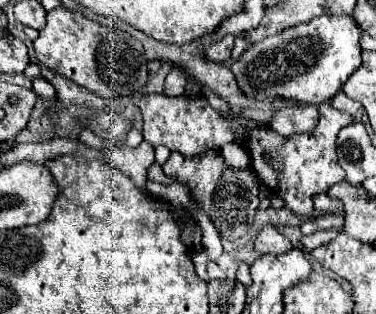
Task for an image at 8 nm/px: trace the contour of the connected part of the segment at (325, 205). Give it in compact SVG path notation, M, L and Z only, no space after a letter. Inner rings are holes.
M326 194L312 196L312 202L314 202L314 208L318 210L338 210L342 214L342 204L338 200L330 200Z

